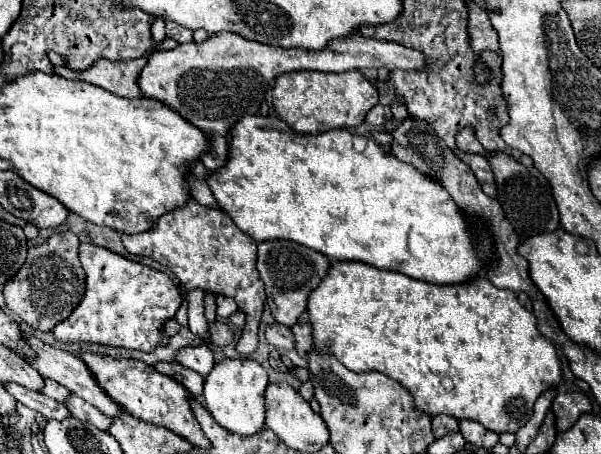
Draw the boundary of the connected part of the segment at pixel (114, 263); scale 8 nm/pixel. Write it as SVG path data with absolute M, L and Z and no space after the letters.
M92 243L80 245L80 261L86 271L86 293L82 301L78 303L78 307L70 313L70 317L58 323L58 327L54 327L52 331L54 339L60 343L96 343L104 347L122 347L122 349L144 351L144 353L154 351L162 343L162 333L160 333L162 323L174 317L182 301L180 289L174 285L170 275L150 269L140 263L128 261L122 255L116 255Z

